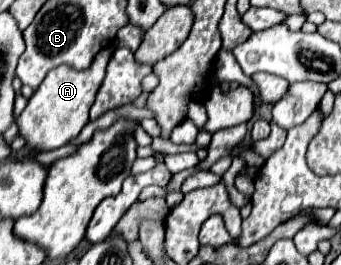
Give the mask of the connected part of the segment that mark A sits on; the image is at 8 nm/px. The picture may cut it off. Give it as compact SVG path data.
M110 47L102 49L94 57L92 65L84 71L76 71L70 65L60 65L46 75L42 85L30 97L22 115L16 119L18 127L20 127L20 135L26 137L28 147L40 149L40 151L58 149L58 147L66 145L70 139L78 137L82 127L88 123L88 113L90 113L94 97L96 97L96 93L104 81L106 65L108 65L112 51L114 49L110 49Z

